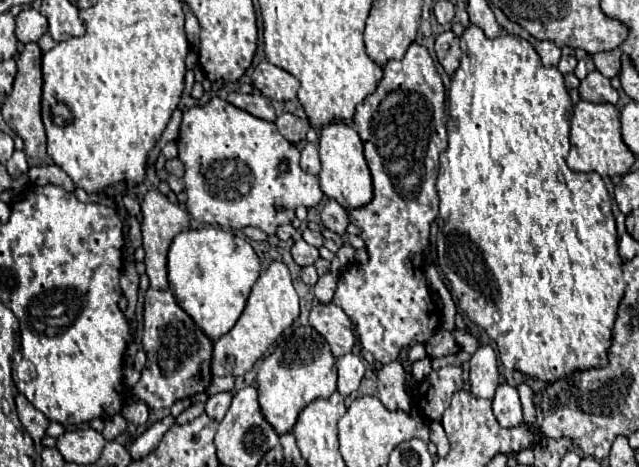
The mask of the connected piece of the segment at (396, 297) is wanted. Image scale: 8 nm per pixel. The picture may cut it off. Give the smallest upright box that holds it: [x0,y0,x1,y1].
[333,44,447,364]

